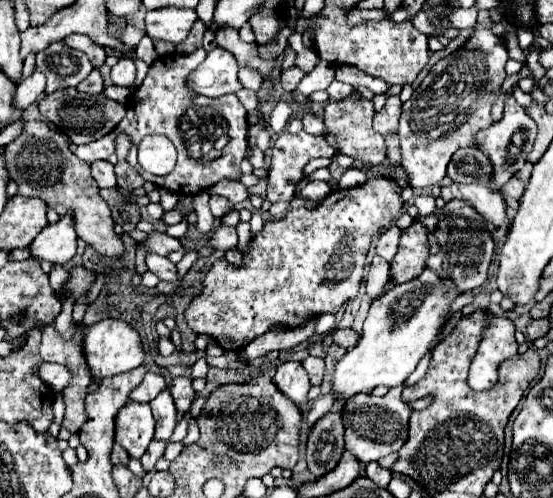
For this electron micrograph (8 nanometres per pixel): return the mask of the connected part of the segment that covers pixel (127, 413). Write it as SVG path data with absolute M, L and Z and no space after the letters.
M128 402L116 414L116 436L114 440L130 454L130 458L140 458L154 436L154 416L150 404Z

